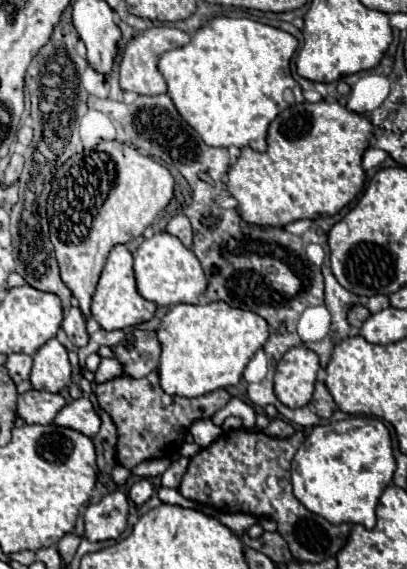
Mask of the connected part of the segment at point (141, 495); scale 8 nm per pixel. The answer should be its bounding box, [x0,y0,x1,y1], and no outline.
[128,478,156,506]

